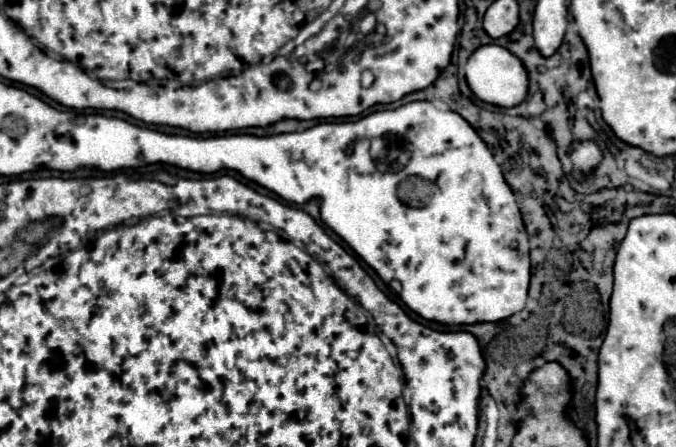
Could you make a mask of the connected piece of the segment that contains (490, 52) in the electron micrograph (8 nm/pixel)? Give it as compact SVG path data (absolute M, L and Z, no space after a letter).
M495 43L483 45L477 51L473 51L473 55L467 59L465 65L465 77L467 77L467 85L471 87L477 99L497 107L515 107L525 99L529 91L529 79L523 63L511 51Z

